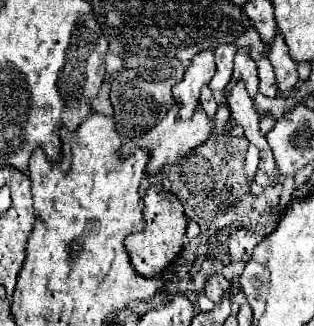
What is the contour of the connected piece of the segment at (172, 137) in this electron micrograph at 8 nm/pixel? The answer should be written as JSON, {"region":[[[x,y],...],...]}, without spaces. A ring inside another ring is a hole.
{"region":[[[171,107],[171,111],[167,111],[165,119],[161,123],[157,123],[157,127],[153,127],[151,131],[143,133],[143,135],[139,135],[135,139],[125,141],[123,147],[119,149],[119,155],[121,157],[129,157],[137,149],[145,149],[149,153],[147,173],[155,175],[165,165],[175,165],[183,155],[187,155],[191,149],[195,149],[203,141],[207,141],[209,139],[209,129],[211,129],[211,123],[209,123],[209,119],[207,119],[207,115],[205,115],[205,111],[201,107],[195,111],[193,119],[189,119],[189,121],[177,121],[177,107]]]}

